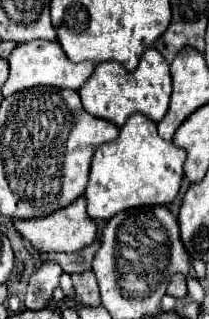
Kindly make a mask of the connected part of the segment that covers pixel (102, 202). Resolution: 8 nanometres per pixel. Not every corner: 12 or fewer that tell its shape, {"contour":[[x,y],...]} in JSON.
{"contour":[[132,114],[92,158],[92,220],[168,206],[186,152]]}

